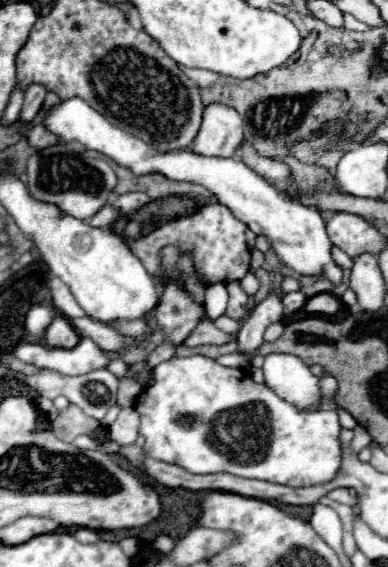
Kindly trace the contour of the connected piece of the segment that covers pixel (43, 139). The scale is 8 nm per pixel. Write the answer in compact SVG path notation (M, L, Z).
M35 126L31 130L31 136L29 136L29 144L35 146L35 148L45 148L45 146L51 146L51 144L57 144L59 140L55 140L55 136L51 136L51 132L43 132L43 126Z

